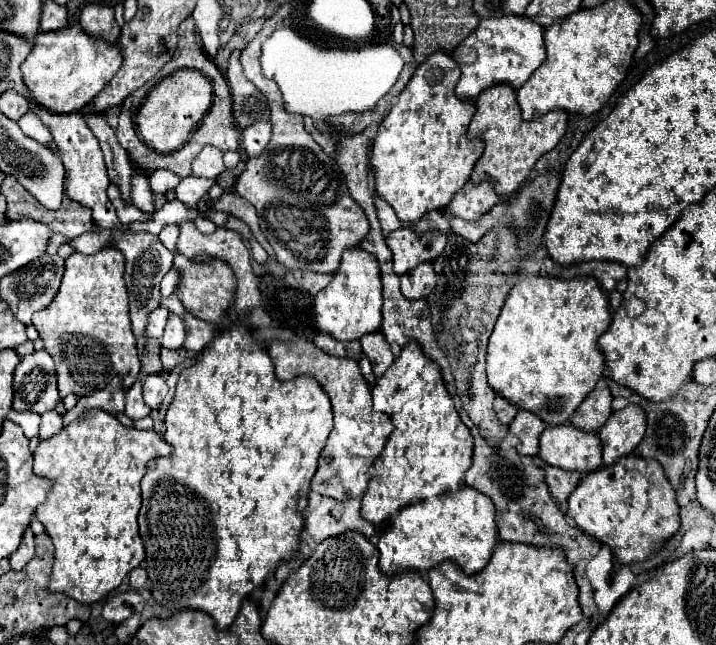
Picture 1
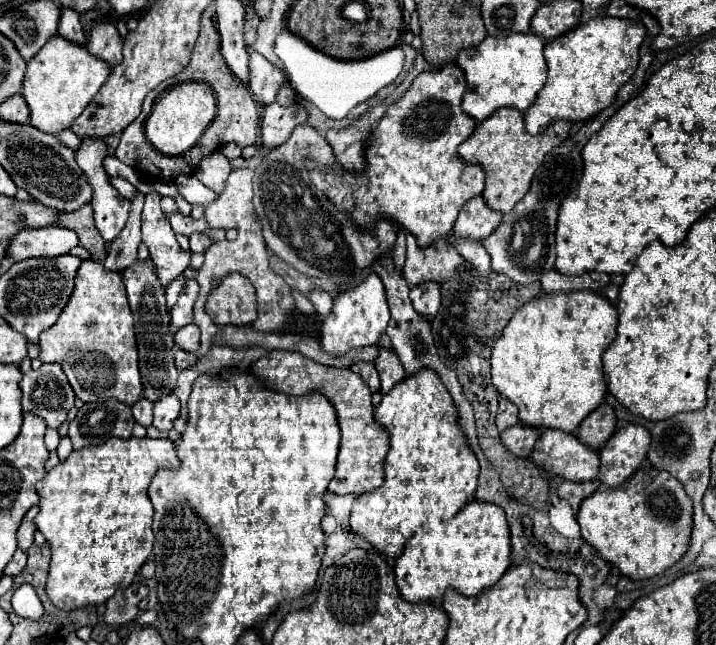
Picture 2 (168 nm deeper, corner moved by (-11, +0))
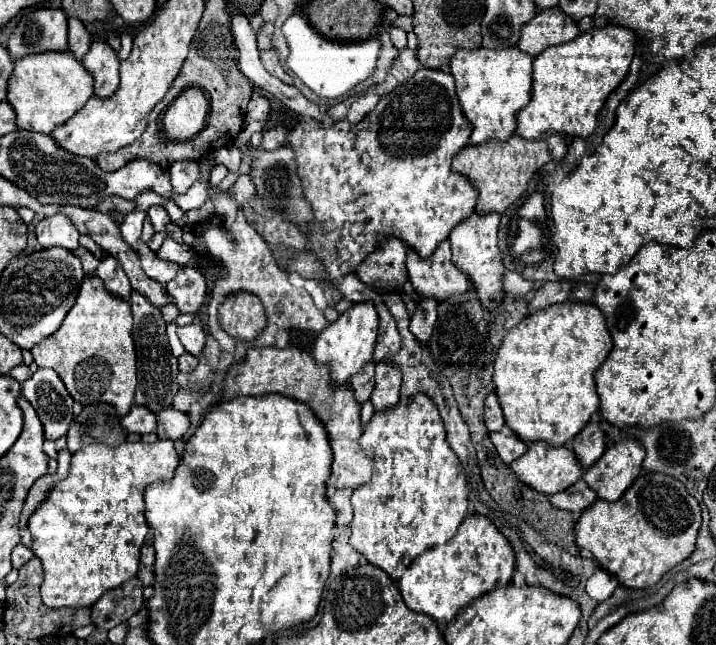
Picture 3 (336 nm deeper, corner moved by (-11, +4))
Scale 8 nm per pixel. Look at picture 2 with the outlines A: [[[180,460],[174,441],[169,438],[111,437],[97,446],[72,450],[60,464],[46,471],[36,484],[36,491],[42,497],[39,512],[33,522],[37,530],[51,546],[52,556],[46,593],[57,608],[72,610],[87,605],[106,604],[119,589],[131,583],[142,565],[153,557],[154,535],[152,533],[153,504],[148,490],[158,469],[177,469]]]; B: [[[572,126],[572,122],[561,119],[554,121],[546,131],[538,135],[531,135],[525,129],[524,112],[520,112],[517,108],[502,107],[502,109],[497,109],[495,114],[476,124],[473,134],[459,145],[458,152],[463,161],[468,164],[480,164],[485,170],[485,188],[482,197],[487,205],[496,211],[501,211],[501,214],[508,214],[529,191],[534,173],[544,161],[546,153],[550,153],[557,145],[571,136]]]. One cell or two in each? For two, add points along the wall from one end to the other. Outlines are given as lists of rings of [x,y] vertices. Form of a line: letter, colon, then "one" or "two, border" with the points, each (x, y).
A: one
B: one

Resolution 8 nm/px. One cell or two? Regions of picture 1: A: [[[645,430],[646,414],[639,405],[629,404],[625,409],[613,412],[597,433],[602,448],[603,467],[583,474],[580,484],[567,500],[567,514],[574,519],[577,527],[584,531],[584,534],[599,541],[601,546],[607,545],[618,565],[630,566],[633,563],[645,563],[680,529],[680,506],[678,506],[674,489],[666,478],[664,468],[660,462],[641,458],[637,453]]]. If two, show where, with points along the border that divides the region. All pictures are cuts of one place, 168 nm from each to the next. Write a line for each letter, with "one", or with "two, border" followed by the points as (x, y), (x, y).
A: two, border (636, 453), (621, 457), (613, 465), (603, 467)

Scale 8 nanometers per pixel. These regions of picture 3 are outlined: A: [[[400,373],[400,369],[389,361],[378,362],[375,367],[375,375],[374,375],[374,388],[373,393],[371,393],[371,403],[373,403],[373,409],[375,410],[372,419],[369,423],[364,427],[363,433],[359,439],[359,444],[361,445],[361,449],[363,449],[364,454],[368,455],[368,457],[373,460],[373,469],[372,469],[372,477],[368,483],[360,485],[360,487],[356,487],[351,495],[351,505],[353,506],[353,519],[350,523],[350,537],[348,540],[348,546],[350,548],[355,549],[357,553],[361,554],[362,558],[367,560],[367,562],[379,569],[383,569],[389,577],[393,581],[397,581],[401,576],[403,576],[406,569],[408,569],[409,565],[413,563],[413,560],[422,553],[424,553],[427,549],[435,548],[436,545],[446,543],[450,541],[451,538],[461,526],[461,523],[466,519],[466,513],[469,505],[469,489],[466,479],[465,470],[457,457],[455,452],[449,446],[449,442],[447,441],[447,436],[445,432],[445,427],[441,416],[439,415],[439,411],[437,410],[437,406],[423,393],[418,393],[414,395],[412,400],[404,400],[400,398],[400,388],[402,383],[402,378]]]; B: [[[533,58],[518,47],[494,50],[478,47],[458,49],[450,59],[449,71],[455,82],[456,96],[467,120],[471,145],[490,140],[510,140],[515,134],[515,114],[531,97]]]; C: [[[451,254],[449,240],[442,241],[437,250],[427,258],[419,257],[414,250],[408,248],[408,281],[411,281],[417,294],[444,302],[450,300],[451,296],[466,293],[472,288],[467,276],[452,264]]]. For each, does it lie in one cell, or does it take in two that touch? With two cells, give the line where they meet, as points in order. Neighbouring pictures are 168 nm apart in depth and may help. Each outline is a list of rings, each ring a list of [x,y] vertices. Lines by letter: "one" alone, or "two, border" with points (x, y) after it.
A: two, border (401, 399), (388, 411), (374, 413)
B: one
C: one

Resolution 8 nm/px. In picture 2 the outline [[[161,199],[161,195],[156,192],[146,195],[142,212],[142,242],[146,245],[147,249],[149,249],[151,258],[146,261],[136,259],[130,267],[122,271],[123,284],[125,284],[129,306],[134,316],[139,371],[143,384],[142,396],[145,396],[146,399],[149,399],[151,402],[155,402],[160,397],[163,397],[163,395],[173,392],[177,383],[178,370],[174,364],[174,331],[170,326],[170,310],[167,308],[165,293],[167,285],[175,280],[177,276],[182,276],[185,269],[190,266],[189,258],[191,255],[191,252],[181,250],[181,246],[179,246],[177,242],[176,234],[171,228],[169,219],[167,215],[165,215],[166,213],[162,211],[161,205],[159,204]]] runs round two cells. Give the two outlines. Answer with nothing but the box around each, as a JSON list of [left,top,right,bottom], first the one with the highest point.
[[141,192,191,288],[122,258,178,402]]

